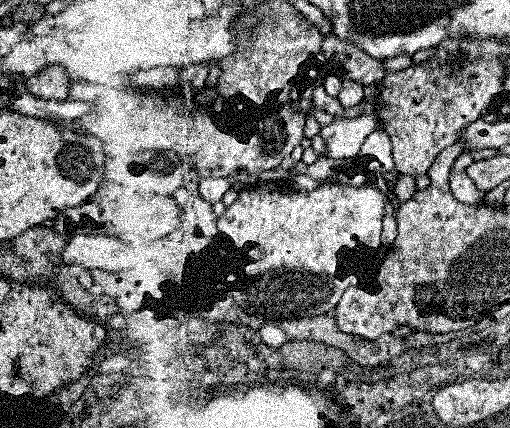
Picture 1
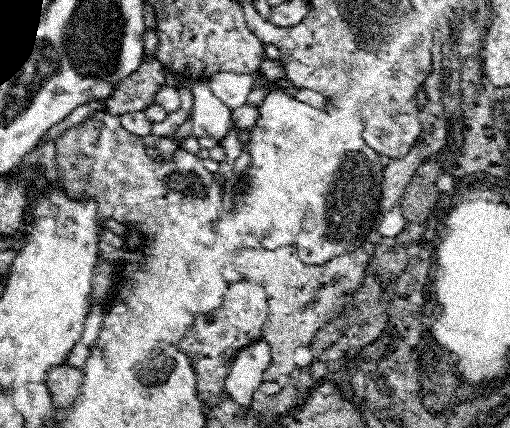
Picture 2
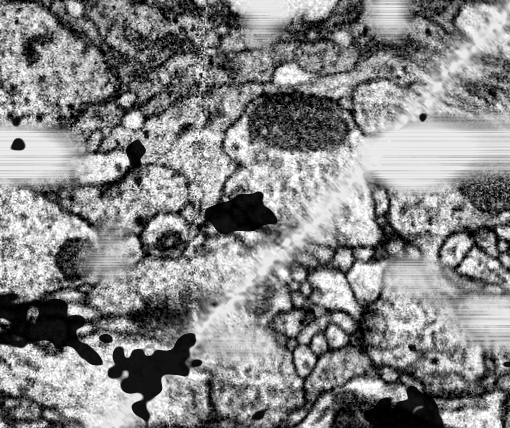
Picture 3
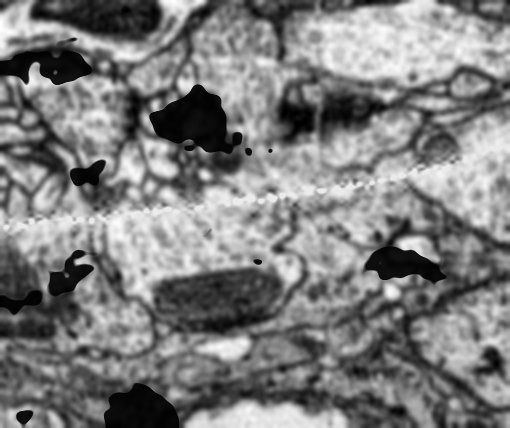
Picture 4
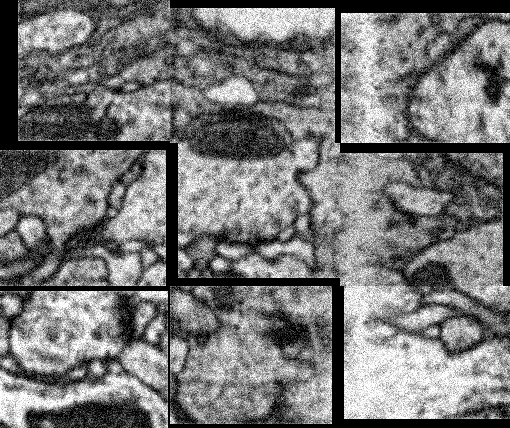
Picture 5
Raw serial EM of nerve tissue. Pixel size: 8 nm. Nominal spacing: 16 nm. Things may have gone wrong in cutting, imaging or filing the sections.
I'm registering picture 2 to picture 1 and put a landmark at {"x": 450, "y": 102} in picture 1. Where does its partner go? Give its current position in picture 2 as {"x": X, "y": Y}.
{"x": 202, "y": 4}

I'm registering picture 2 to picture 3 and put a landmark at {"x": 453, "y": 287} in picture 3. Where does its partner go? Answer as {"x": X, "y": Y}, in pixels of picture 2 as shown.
{"x": 252, "y": 3}

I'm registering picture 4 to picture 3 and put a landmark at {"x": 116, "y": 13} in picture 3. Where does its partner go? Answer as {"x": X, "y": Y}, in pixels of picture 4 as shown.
{"x": 415, "y": 399}

